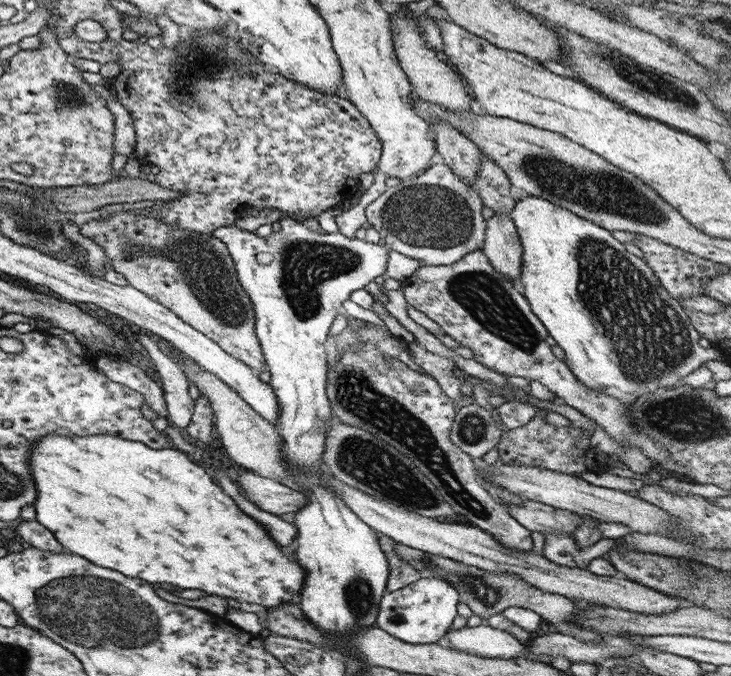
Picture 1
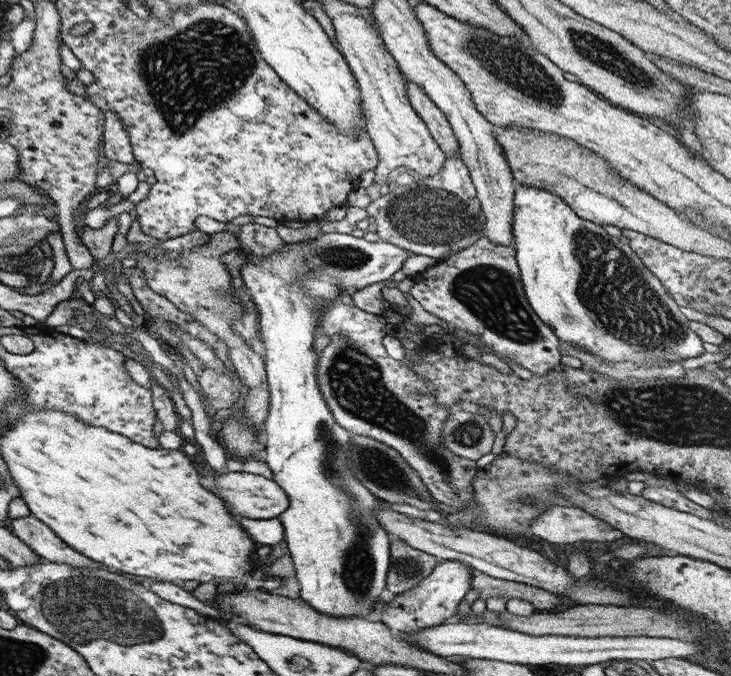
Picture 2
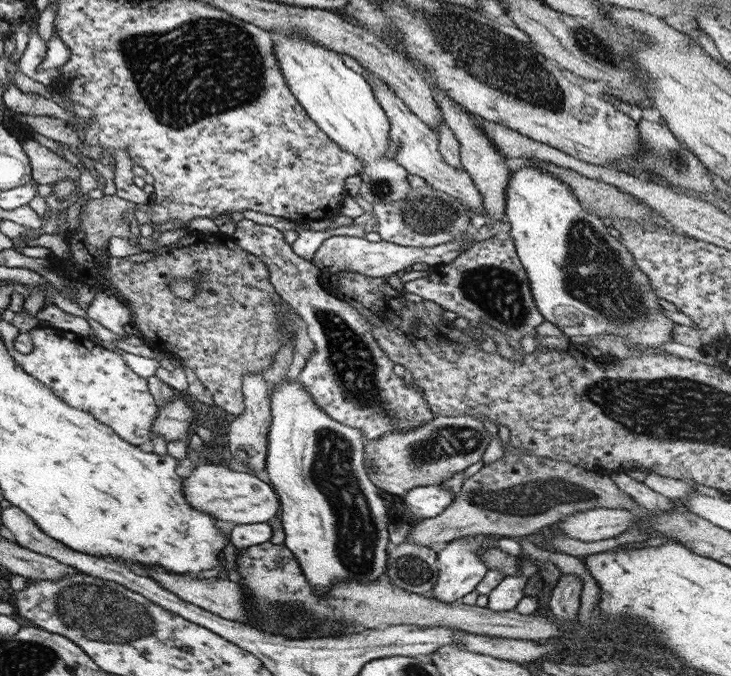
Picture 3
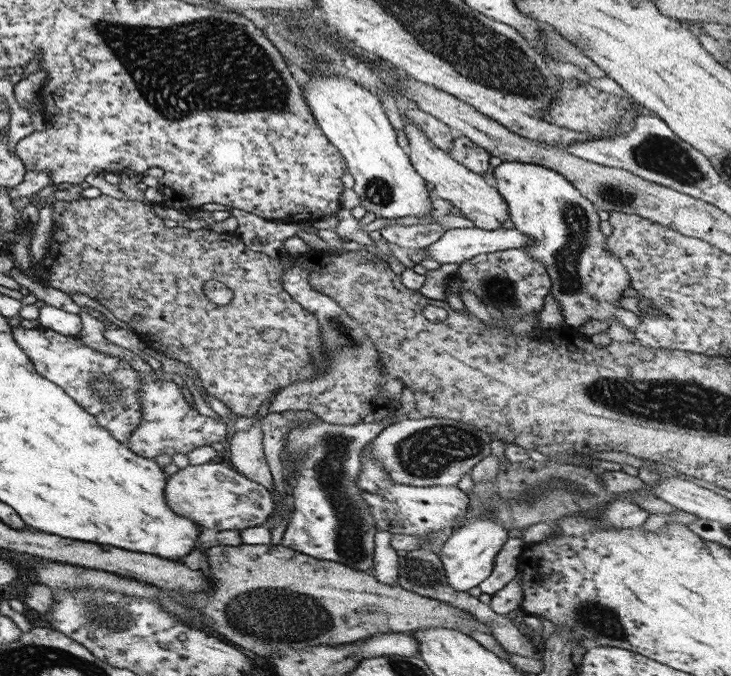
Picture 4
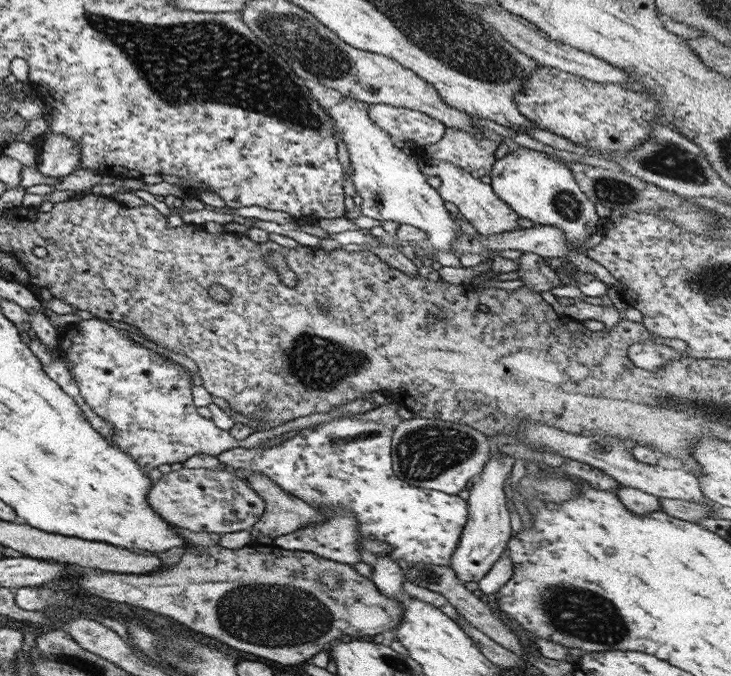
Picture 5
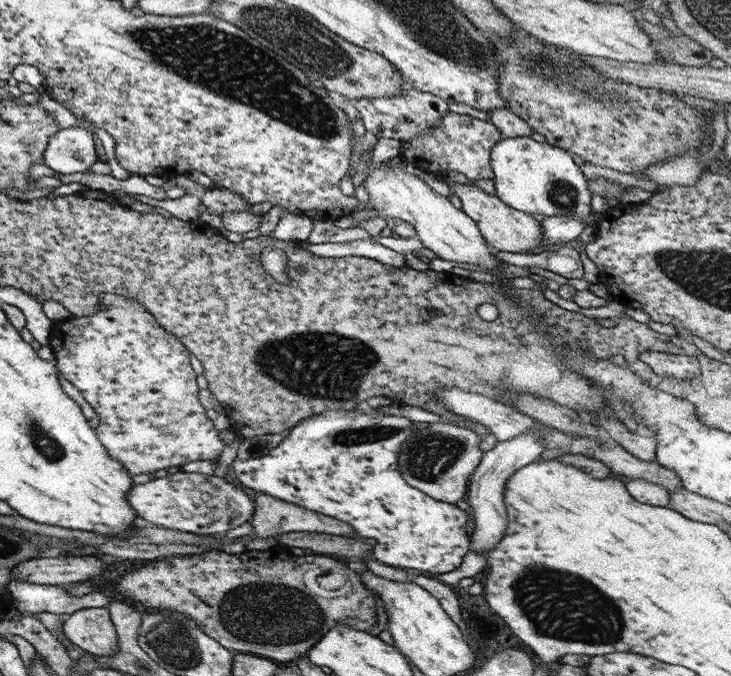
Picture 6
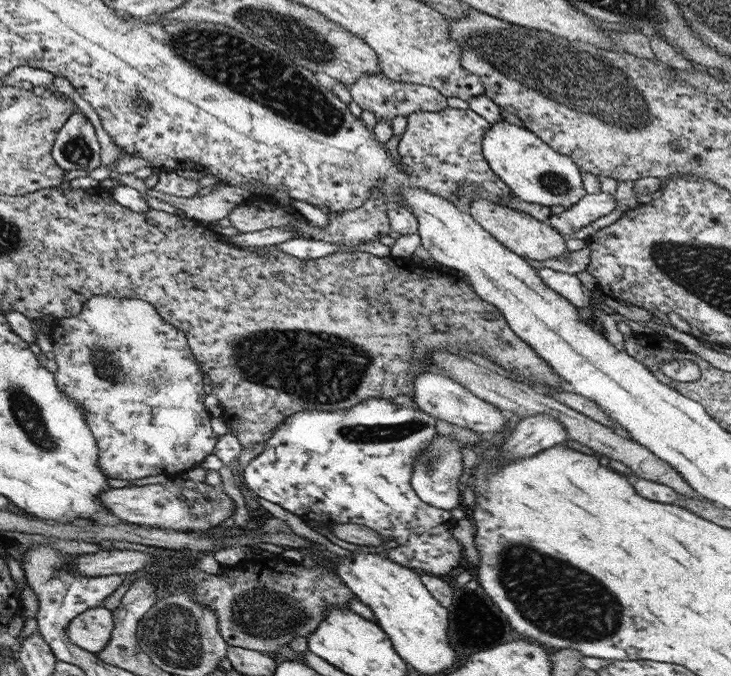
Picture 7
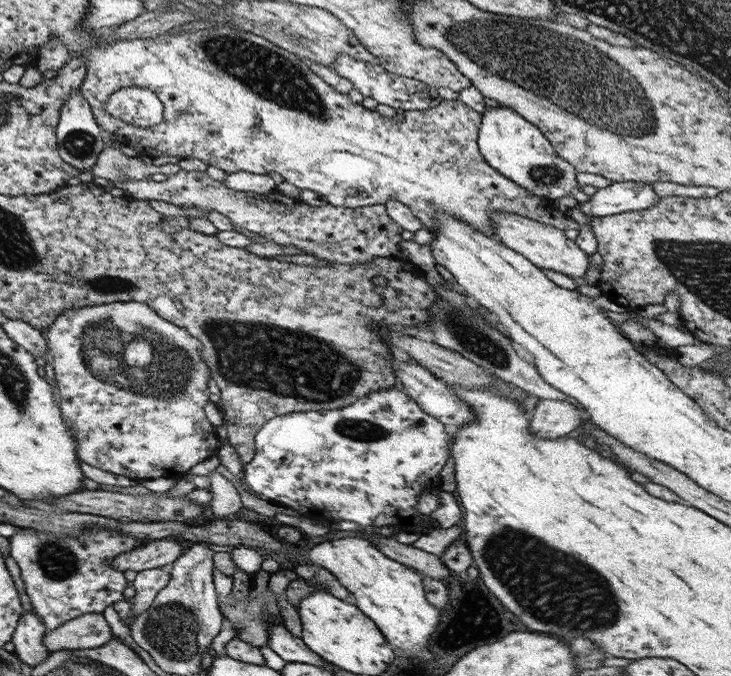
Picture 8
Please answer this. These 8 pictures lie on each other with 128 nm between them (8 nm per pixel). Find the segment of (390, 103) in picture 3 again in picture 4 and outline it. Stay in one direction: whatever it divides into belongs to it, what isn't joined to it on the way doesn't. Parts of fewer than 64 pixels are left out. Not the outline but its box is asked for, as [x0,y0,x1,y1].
[403,121,508,230]

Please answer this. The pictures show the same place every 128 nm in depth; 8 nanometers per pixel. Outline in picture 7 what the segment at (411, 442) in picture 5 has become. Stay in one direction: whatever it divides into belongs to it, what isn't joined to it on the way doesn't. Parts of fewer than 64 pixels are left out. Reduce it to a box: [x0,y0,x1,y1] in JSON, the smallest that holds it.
[409,435,467,511]

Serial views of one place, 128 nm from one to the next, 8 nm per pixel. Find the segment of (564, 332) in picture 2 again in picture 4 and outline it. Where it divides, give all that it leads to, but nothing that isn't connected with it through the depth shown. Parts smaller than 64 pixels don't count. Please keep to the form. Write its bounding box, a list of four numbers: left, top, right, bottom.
[493,161,640,332]

